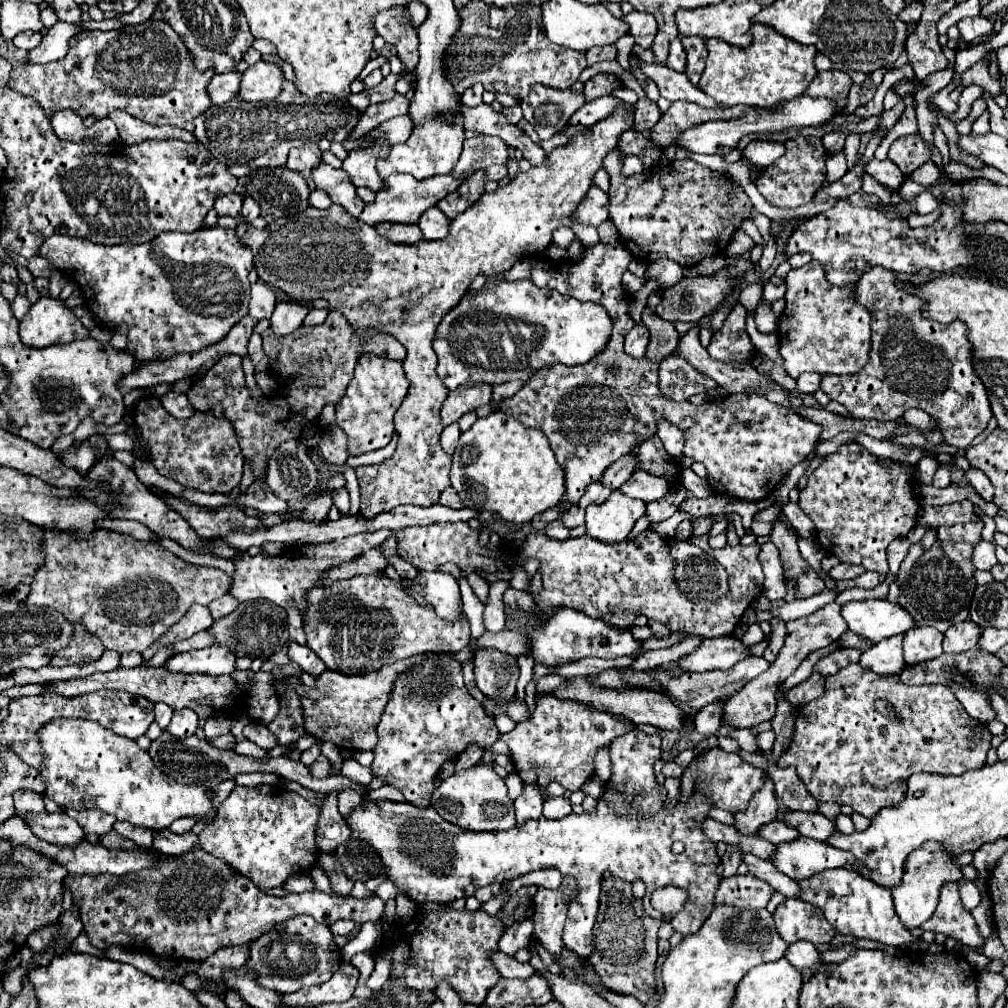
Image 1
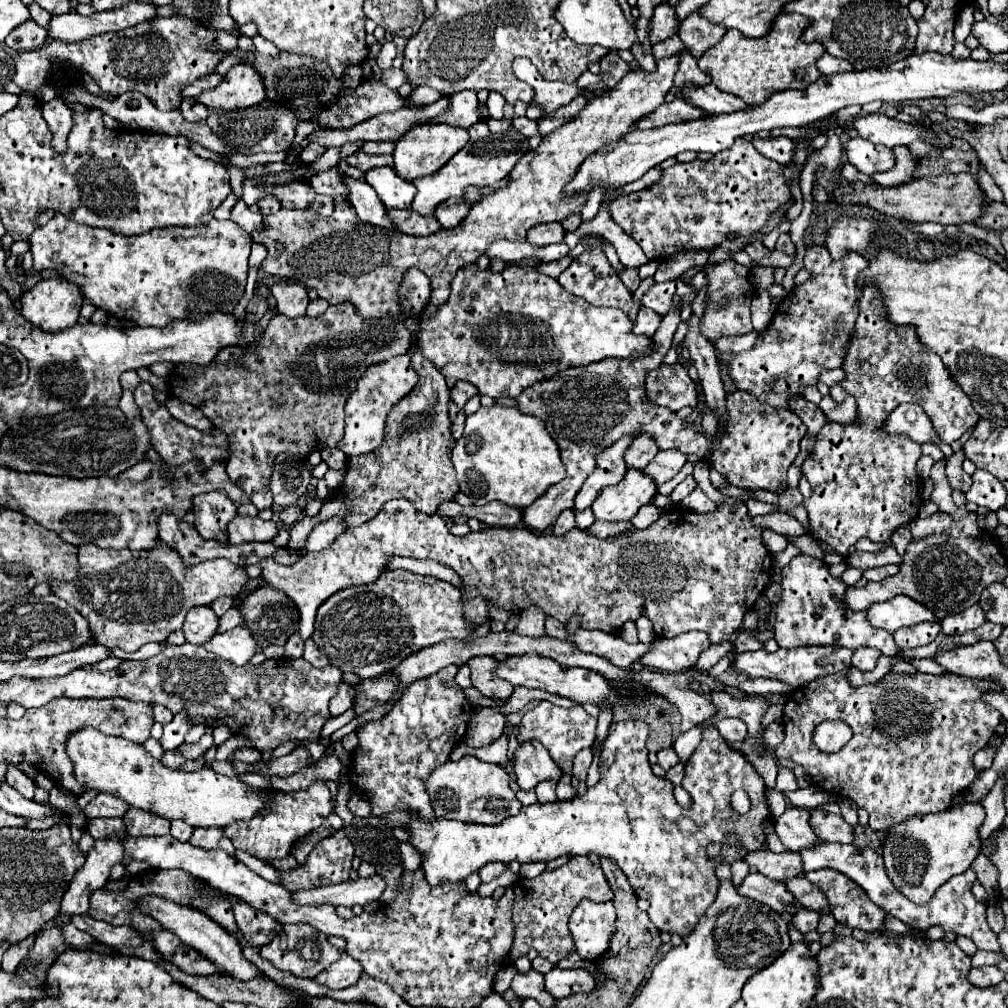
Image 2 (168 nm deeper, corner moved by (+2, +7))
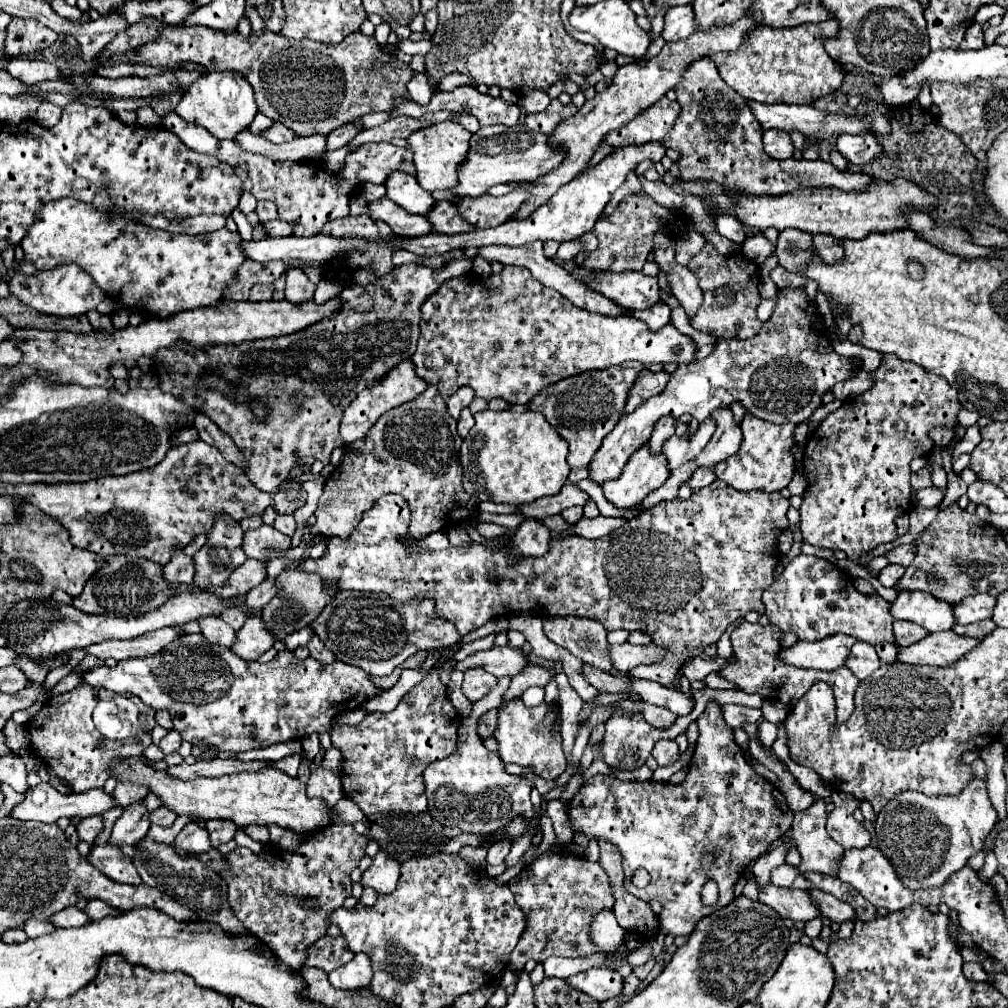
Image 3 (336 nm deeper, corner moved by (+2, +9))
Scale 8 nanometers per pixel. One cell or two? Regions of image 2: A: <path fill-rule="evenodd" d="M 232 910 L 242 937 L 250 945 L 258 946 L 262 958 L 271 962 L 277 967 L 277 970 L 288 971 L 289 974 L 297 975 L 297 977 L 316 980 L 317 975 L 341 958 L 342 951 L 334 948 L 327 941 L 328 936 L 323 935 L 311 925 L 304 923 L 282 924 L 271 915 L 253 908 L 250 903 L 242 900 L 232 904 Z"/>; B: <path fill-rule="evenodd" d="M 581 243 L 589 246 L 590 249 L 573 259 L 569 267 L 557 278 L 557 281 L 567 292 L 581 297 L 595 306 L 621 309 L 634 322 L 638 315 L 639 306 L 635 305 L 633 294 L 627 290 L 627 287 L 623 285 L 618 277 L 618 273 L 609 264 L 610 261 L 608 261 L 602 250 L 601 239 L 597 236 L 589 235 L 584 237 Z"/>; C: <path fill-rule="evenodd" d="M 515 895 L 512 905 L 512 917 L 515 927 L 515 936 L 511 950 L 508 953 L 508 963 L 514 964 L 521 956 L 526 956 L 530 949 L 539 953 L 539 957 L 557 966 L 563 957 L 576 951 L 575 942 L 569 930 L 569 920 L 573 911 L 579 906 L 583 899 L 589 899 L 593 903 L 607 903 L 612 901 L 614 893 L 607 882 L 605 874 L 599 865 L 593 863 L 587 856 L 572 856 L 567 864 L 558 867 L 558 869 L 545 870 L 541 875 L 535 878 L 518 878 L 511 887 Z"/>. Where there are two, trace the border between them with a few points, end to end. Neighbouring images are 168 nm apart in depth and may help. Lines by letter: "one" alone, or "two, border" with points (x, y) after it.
A: two, border (283, 924), (269, 942), (259, 948)
B: one
C: one

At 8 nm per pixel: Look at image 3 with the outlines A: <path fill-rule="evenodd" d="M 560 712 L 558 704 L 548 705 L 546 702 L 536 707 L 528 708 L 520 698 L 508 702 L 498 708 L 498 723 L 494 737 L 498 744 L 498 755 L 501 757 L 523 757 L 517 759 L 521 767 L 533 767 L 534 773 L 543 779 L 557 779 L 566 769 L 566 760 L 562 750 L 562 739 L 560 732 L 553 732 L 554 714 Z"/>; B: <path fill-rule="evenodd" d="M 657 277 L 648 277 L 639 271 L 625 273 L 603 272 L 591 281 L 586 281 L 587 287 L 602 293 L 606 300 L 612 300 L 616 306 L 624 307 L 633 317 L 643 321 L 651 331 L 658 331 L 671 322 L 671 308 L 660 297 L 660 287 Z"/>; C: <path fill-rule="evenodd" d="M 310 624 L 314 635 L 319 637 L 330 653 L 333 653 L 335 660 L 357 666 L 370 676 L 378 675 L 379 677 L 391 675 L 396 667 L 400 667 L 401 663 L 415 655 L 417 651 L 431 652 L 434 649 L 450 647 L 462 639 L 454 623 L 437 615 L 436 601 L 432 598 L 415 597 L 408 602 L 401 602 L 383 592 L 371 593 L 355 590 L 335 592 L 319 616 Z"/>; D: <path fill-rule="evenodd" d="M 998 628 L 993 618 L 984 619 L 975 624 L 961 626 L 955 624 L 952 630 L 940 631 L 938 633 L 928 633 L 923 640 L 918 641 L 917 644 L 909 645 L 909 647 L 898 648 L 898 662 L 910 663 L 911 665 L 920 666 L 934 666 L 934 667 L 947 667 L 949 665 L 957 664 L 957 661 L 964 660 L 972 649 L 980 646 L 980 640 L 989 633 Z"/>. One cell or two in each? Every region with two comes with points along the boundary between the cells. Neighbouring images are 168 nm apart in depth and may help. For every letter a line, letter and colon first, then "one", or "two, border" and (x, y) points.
A: one
B: two, border (661, 301), (648, 308), (636, 309), (631, 313)
C: one
D: two, border (951, 630), (965, 637), (973, 637), (979, 640)

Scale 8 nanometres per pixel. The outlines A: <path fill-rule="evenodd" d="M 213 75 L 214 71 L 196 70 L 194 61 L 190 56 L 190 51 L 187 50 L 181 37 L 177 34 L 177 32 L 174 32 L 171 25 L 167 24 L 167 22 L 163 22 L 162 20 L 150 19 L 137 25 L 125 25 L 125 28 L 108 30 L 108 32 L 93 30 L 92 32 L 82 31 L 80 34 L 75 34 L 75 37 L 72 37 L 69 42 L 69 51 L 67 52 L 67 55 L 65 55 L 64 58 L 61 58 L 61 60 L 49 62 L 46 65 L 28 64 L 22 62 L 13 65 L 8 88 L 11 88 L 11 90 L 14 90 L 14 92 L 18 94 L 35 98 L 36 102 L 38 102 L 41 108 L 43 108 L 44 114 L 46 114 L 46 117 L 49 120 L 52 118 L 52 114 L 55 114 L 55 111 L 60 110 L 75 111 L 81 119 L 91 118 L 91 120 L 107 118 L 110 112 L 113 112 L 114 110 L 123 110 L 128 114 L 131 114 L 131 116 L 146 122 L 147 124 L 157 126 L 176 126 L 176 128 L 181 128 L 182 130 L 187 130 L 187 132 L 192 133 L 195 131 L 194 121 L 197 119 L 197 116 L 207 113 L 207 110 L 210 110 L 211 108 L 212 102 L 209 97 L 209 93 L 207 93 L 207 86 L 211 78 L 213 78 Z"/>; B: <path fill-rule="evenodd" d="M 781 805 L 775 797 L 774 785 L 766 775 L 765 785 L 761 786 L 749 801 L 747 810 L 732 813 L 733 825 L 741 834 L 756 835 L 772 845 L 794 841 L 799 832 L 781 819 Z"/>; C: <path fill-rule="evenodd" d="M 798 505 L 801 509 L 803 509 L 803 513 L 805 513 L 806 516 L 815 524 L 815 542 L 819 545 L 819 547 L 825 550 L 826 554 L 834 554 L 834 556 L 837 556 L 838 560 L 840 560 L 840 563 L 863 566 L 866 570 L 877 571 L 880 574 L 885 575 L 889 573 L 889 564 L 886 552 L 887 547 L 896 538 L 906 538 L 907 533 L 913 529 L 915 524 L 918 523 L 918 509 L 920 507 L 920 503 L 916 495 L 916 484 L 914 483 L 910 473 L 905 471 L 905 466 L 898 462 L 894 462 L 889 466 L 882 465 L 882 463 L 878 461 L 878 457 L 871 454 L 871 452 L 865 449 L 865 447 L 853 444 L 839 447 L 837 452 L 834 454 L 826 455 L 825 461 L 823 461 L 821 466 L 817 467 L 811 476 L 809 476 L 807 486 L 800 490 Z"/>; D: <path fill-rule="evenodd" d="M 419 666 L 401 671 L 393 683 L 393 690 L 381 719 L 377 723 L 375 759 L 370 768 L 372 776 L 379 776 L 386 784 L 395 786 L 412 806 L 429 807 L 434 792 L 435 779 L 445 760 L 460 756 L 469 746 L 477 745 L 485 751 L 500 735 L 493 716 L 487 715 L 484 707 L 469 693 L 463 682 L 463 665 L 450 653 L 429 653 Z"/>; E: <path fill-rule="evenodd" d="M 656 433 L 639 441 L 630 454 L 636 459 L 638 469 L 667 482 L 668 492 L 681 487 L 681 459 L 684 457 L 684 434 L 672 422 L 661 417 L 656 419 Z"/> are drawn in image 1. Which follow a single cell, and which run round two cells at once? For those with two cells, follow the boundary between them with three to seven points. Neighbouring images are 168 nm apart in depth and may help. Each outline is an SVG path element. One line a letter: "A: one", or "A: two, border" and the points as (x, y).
A: one
B: two, border (780, 818), (763, 823), (755, 831), (756, 834)
C: one
D: one
E: two, border (656, 433), (663, 448), (673, 457), (680, 460)

